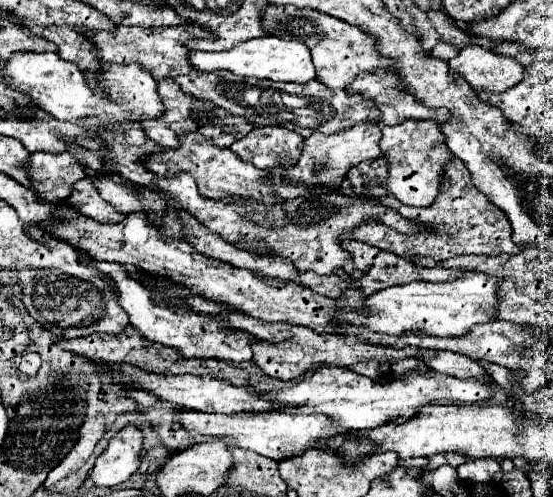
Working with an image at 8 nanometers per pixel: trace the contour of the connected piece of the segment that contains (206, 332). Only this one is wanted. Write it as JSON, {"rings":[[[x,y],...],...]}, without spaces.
{"rings":[[[99,261],[97,269],[101,269],[101,273],[105,273],[105,275],[109,275],[113,279],[113,283],[115,283],[115,287],[119,291],[119,303],[121,303],[121,307],[129,315],[131,325],[143,337],[147,337],[151,341],[157,341],[161,345],[177,347],[189,359],[195,359],[195,357],[197,359],[211,359],[213,357],[213,359],[223,359],[223,361],[233,361],[236,363],[252,360],[252,340],[248,339],[247,336],[236,332],[229,333],[220,329],[219,322],[207,315],[155,305],[151,301],[149,289],[145,289],[135,279],[129,279],[125,275],[125,269],[119,263]]]}

